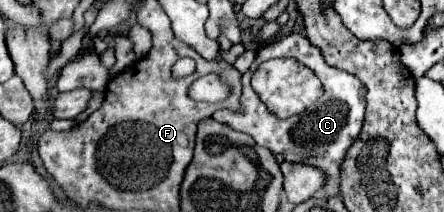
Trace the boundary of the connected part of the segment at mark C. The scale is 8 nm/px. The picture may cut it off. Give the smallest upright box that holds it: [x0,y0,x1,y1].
[212,32,366,196]

